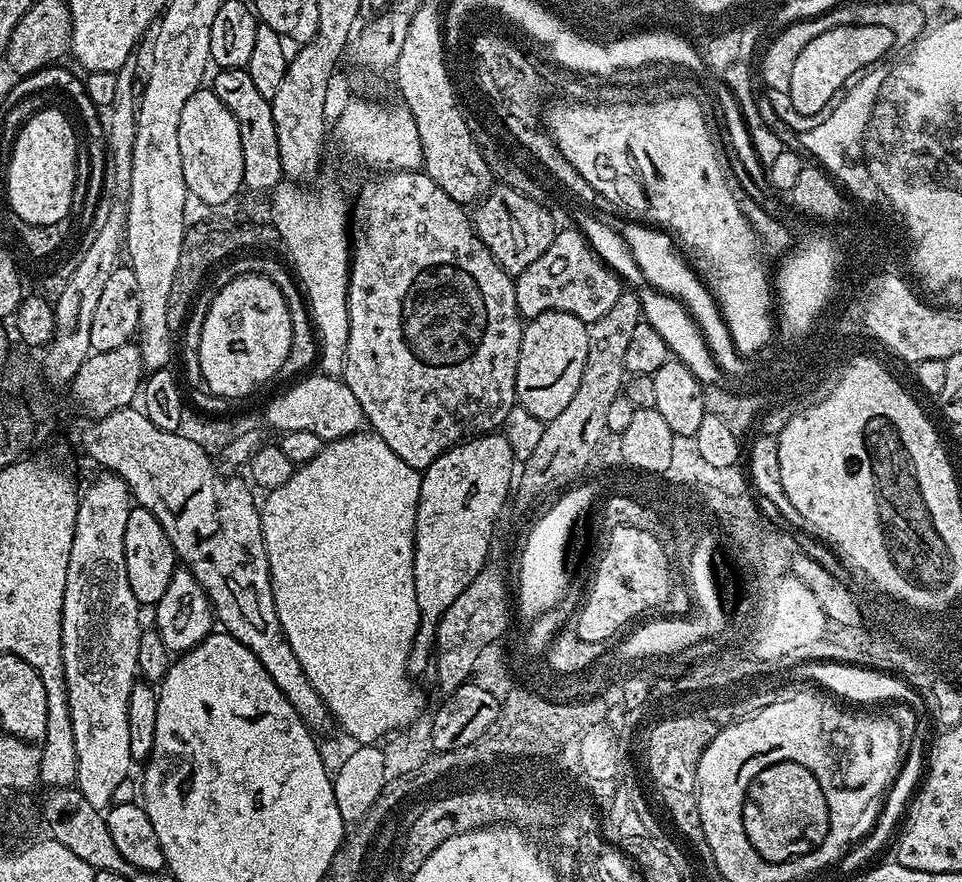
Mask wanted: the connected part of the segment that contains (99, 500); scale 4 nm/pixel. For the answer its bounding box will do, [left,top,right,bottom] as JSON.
[62,474,142,810]

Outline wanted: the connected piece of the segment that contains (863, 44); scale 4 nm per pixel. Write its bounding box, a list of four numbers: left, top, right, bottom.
[786,26,894,117]

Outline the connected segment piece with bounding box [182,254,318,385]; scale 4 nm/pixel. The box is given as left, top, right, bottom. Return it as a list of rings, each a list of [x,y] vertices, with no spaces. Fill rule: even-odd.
[[[244,254],[239,258],[232,258],[227,262],[221,263],[219,267],[211,273],[211,282],[205,283],[200,291],[197,292],[196,298],[193,300],[192,307],[188,313],[188,319],[185,320],[182,329],[182,335],[184,335],[184,372],[188,375],[190,383],[197,385],[201,383],[200,363],[198,362],[198,342],[202,334],[202,322],[206,318],[210,302],[214,302],[217,286],[228,284],[234,278],[249,274],[263,274],[266,278],[270,278],[270,282],[274,282],[274,286],[278,286],[278,290],[282,290],[282,294],[288,303],[290,326],[292,327],[292,335],[294,337],[294,362],[284,364],[280,368],[280,376],[284,378],[286,378],[286,376],[292,376],[288,378],[299,377],[311,369],[308,368],[311,364],[315,365],[317,363],[318,336],[314,331],[308,301],[302,291],[301,285],[298,283],[297,277],[290,271],[289,265],[287,263],[285,264],[286,265],[279,264],[279,262],[272,257],[272,254]]]

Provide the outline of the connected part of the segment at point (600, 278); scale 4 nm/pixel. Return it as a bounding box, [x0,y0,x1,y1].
[515,226,622,325]

